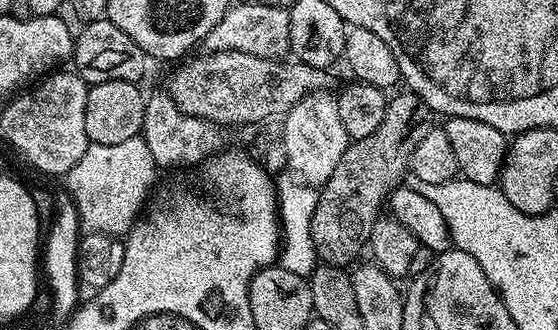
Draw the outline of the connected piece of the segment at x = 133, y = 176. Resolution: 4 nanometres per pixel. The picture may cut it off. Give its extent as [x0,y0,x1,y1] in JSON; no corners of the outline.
[66,136,156,238]

